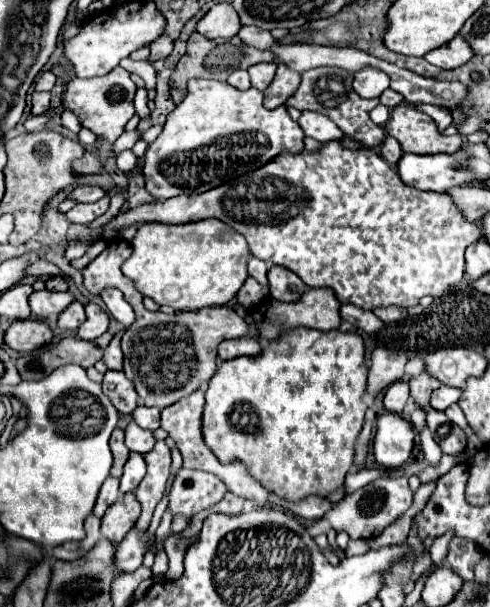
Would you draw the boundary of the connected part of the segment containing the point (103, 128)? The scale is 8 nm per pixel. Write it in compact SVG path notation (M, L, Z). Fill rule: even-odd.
M117 66L107 76L101 76L101 78L73 78L73 80L69 80L69 84L67 84L67 88L65 88L63 96L61 96L61 106L69 108L79 118L79 122L81 122L83 128L89 128L95 136L103 138L103 144L99 146L101 156L113 156L111 144L115 142L115 138L121 136L123 126L135 114L133 96L135 96L135 82L129 78L127 70L123 70L121 66ZM115 86L121 86L125 90L125 98L121 102L111 102L109 100L109 92Z

